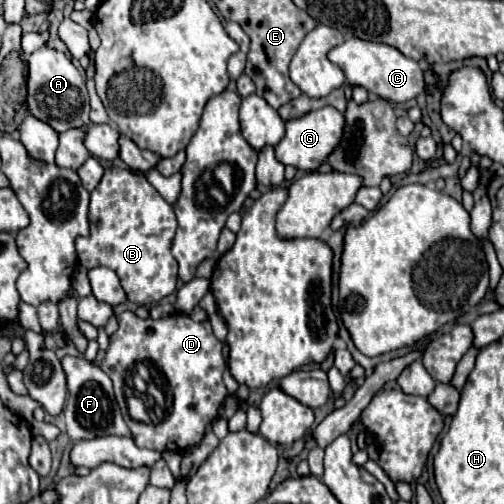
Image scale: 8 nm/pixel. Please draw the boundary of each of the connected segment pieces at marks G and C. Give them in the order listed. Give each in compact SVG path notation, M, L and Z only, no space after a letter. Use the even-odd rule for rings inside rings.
M325 106L321 110L315 110L315 112L309 112L301 118L297 118L297 120L289 120L283 140L275 146L277 160L283 164L291 164L305 172L315 172L341 142L343 128L345 128L345 118L333 106Z
M347 38L341 46L335 46L327 58L337 64L345 80L351 86L363 86L367 92L373 92L389 102L407 102L417 98L423 92L423 70L421 66L403 56L397 48L387 46L387 44L375 44L375 42L365 42L361 38Z

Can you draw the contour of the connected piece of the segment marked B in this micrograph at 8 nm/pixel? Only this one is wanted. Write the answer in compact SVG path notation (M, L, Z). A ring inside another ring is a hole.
M105 168L99 186L91 192L89 236L75 240L79 264L85 268L107 266L117 272L127 300L139 306L151 306L175 292L177 262L171 254L177 218L171 204L145 180L133 176L127 168Z

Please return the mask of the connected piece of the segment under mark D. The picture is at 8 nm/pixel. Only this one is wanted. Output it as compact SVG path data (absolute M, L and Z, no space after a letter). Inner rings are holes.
M123 312L117 316L119 328L109 338L109 350L101 362L101 370L113 380L115 396L121 406L122 414L127 426L133 432L133 440L139 448L153 448L153 450L185 450L191 444L197 444L197 440L203 438L205 428L217 417L219 408L225 400L225 384L223 384L223 372L225 372L225 358L221 354L223 342L215 338L211 324L205 322L193 322L185 314L171 314L161 320L151 318L137 318L133 312ZM141 360L151 360L161 368L161 374L165 376L169 390L173 392L171 400L171 412L165 414L165 418L158 424L137 424L128 415L125 404L125 374L127 370Z

